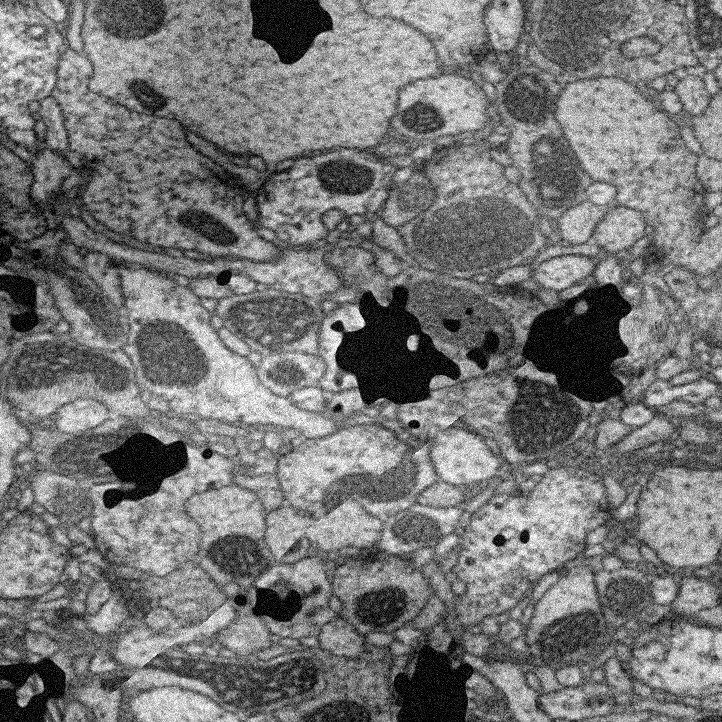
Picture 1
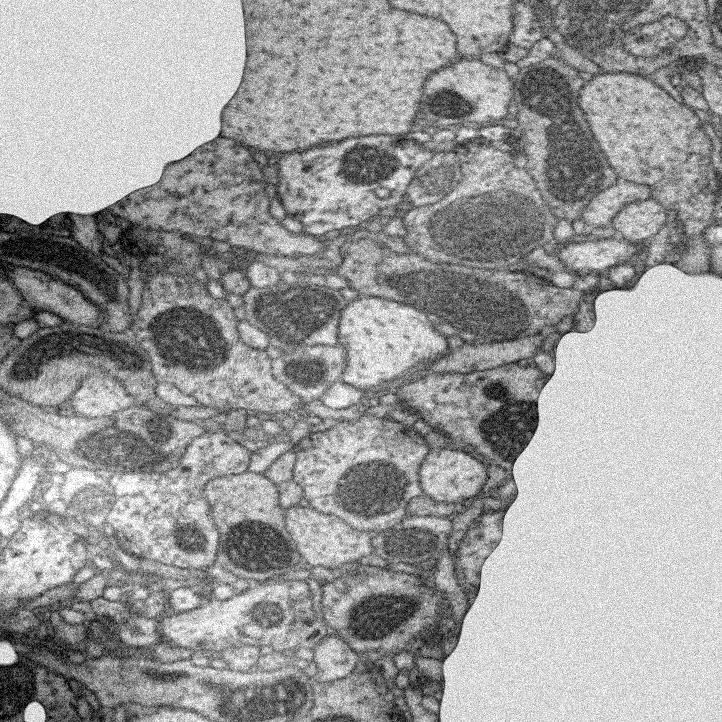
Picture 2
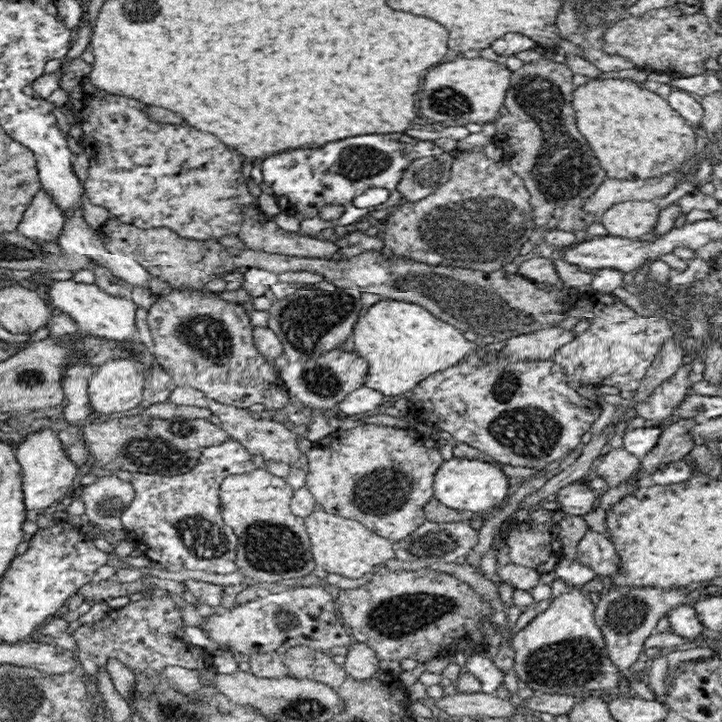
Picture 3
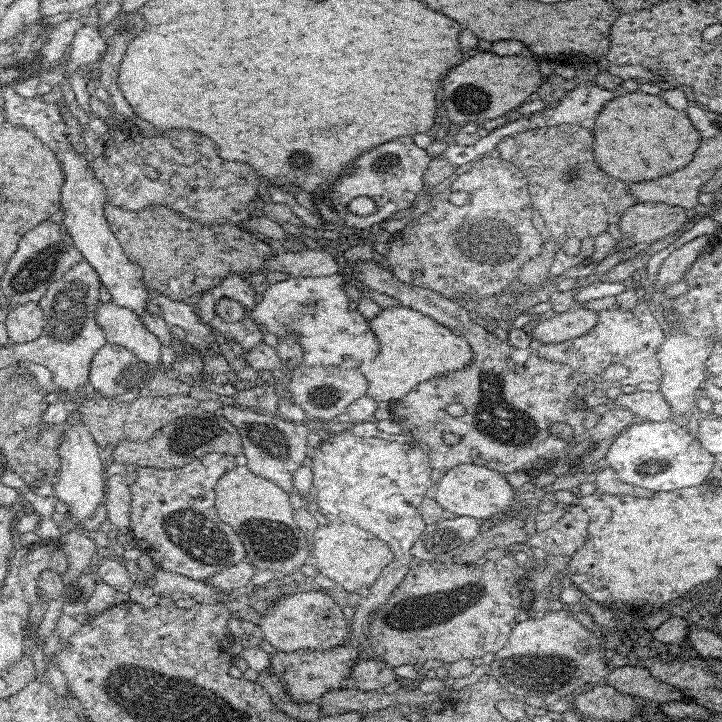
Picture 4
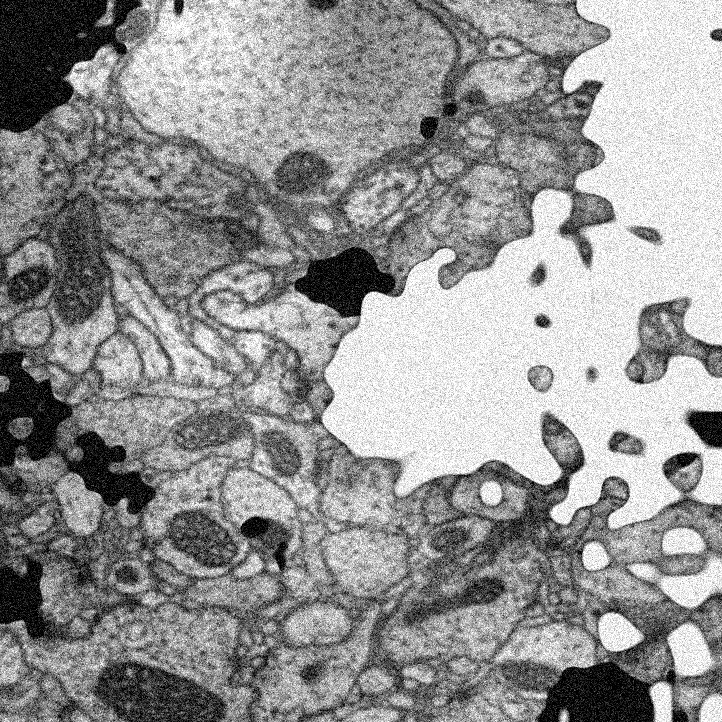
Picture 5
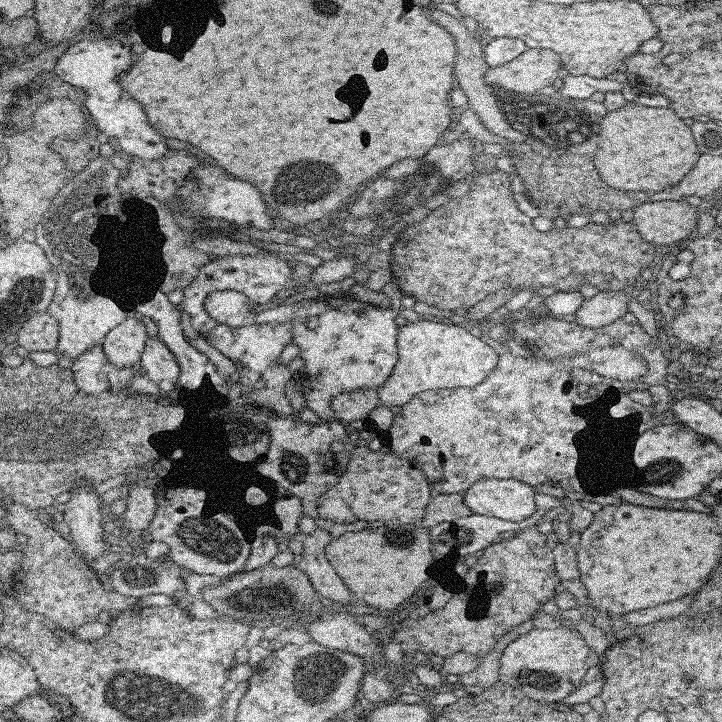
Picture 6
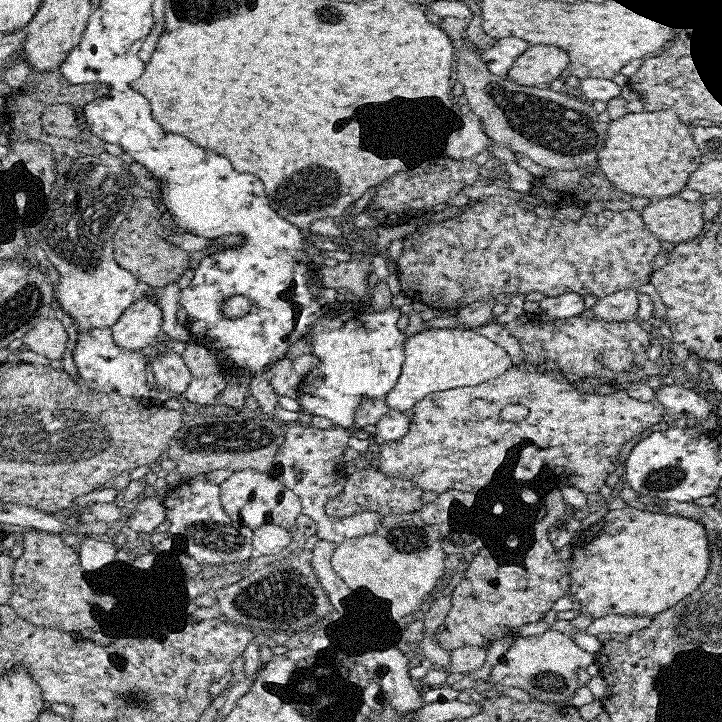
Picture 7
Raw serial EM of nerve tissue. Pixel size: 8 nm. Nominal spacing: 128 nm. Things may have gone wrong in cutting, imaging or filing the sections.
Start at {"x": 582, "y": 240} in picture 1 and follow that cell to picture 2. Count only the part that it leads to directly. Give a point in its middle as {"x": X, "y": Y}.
{"x": 602, "y": 209}

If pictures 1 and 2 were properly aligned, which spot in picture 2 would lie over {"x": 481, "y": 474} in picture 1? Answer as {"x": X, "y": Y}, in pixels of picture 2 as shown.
{"x": 466, "y": 486}

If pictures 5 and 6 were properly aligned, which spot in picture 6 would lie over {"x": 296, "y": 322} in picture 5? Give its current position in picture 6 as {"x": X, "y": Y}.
{"x": 296, "y": 322}

